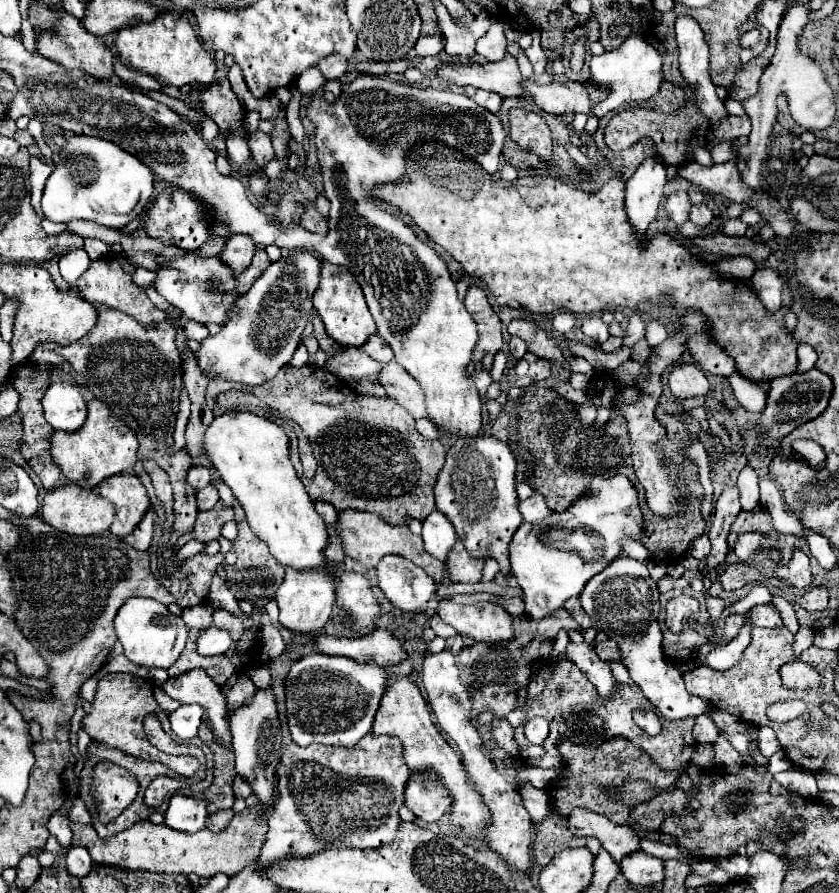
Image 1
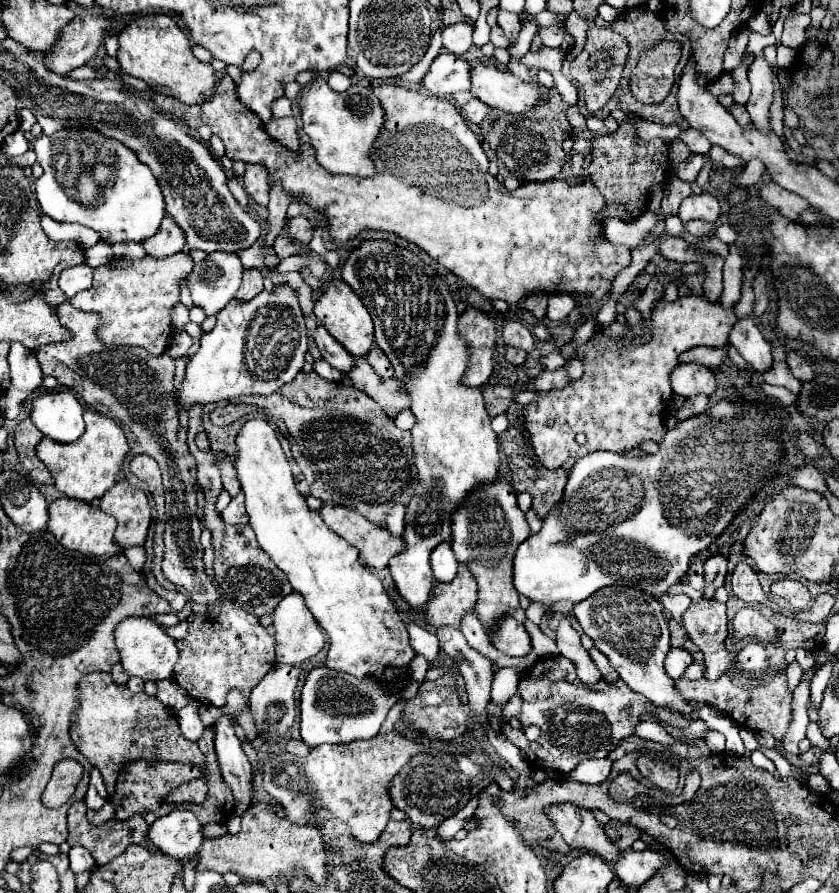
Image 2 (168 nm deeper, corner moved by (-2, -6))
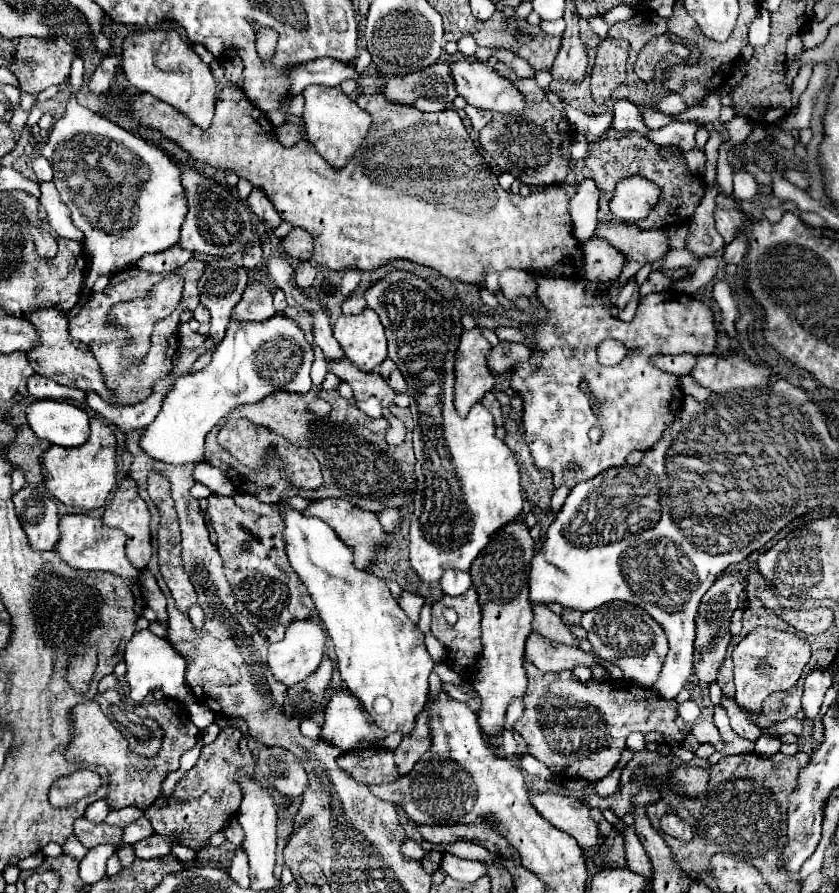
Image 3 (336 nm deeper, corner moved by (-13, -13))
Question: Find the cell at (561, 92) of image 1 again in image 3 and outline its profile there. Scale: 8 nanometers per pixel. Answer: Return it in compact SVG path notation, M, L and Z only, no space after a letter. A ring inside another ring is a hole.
M458 60L450 64L450 76L456 82L458 94L472 106L480 106L486 110L494 110L494 112L502 112L502 114L510 114L510 112L522 112L522 108L526 108L526 102L522 100L522 94L514 88L514 84L508 78L498 76L488 64L478 62L478 60Z

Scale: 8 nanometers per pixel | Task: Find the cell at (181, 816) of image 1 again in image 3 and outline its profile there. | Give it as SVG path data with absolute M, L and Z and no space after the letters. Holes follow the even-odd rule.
M154 834L154 836L142 838L140 842L132 844L132 848L134 848L134 856L136 858L150 860L150 858L166 856L170 852L170 846L176 844L176 842L178 840L174 840L174 838L168 838L168 836L162 836L162 834Z

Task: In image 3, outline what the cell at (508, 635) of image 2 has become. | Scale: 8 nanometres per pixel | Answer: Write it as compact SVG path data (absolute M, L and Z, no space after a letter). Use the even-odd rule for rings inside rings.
M532 632L526 642L526 660L544 672L562 672L574 670L576 666L600 666L600 660L594 654L588 654L576 646L554 644L546 638Z

